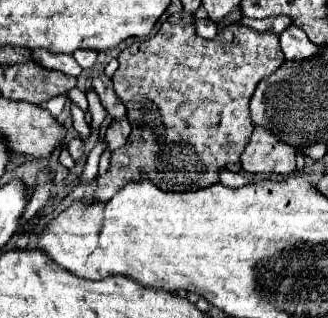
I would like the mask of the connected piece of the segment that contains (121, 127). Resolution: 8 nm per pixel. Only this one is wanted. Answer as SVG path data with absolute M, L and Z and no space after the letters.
M126 115L122 119L114 119L110 123L110 127L106 129L106 135L104 135L106 137L106 143L108 143L108 149L122 147L126 143L130 131L132 131L132 125L130 125L130 121L128 121Z

